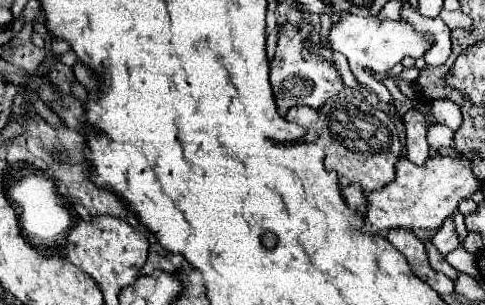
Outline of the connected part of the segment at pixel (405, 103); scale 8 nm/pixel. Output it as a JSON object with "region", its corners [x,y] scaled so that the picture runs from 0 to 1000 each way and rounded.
{"region":[[[802,252],[788,266],[788,275],[804,298],[812,321],[812,344],[816,351],[819,370],[831,384],[833,374],[852,354],[852,338],[845,325],[839,325],[837,315],[821,292],[814,275],[816,256]]]}

